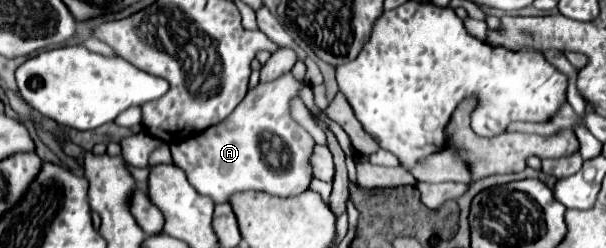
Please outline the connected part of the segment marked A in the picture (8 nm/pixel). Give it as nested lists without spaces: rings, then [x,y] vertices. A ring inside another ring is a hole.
[[[285,72],[281,78],[249,90],[245,100],[221,124],[211,126],[195,138],[171,144],[175,166],[187,174],[189,184],[199,194],[209,196],[215,204],[229,202],[235,192],[247,190],[279,198],[293,198],[299,192],[309,190],[313,180],[313,166],[309,160],[313,156],[315,140],[291,118],[291,100],[299,96],[303,86],[305,82],[297,80],[293,72]],[[265,134],[269,138],[263,138]],[[263,140],[281,140],[283,152],[265,154],[261,148]]]

